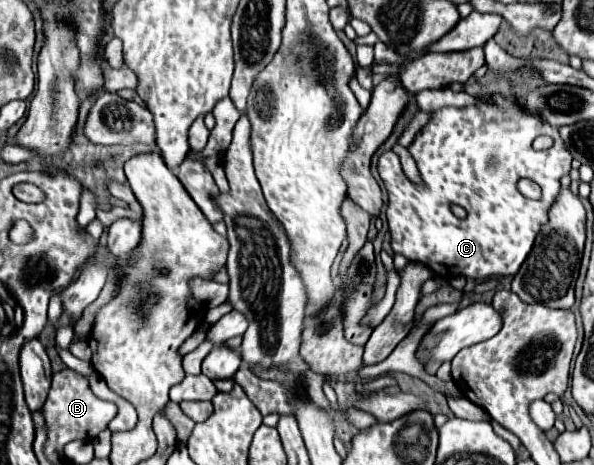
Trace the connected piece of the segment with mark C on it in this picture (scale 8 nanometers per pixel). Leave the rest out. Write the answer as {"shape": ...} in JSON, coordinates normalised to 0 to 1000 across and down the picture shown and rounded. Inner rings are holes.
{"shape":[[[837,198],[816,224],[790,232],[749,228],[749,237],[732,237],[722,249],[722,262],[702,284],[692,314],[685,314],[689,331],[702,348],[715,400],[699,400],[682,383],[668,331],[648,327],[638,335],[635,370],[655,417],[652,477],[662,542],[678,546],[692,563],[715,568],[732,594],[756,602],[766,594],[796,602],[827,594],[867,594],[874,572],[894,542],[911,482],[921,477],[921,456],[941,413],[944,378],[958,374],[961,366],[965,340],[951,318],[951,305],[941,297],[941,280],[934,271],[924,271],[924,262],[911,262],[904,245],[891,245],[891,237],[884,237],[884,224],[877,224],[874,215],[850,211]],[[911,288],[928,292],[934,310],[924,323],[904,327],[894,318],[894,305]],[[877,383],[891,383],[911,400],[907,430],[891,430],[874,417],[870,391]],[[759,439],[779,443],[786,452],[786,469],[773,473],[769,465],[763,465],[756,447]]]}

